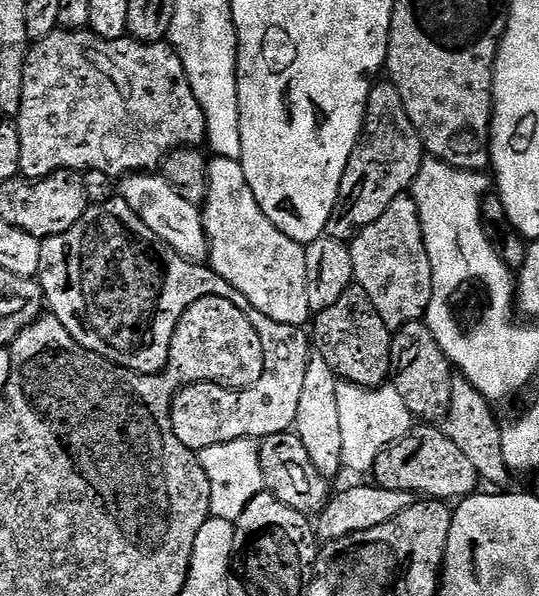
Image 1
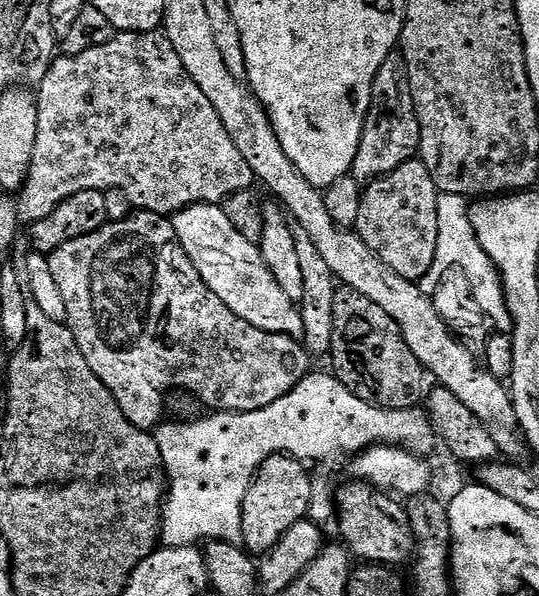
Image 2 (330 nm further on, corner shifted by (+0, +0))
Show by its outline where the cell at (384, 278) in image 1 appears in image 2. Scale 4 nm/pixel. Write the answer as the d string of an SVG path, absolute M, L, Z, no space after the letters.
M419 158L407 160L405 164L398 166L398 170L386 174L381 180L372 181L361 191L358 222L354 226L354 231L383 264L394 270L394 274L400 274L406 280L423 281L430 266L434 266L436 261L440 195L441 193L436 190L434 178L430 178L430 170L426 170L424 161Z

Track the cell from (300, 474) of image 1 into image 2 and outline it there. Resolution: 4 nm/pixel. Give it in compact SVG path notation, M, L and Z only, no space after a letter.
M351 481L334 492L334 512L340 516L340 536L343 547L357 561L368 566L407 565L414 556L414 537L408 522L408 513L403 507L395 504L389 493L373 488L363 481Z

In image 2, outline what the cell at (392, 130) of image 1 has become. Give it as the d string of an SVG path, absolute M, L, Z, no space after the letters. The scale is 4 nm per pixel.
M395 51L388 55L386 62L382 62L372 83L372 101L350 175L361 186L367 186L372 181L381 180L386 174L398 170L398 166L413 159L419 151L420 127L414 110L414 98L410 94L410 78L403 56Z

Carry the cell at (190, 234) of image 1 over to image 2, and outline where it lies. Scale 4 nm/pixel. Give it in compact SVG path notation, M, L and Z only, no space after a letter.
M192 204L171 217L174 234L186 250L194 270L230 306L238 318L250 322L250 326L258 326L258 330L266 330L274 334L303 337L302 314L299 307L283 293L282 288L262 258L257 245L246 242L230 218L226 218L223 207L218 204Z

